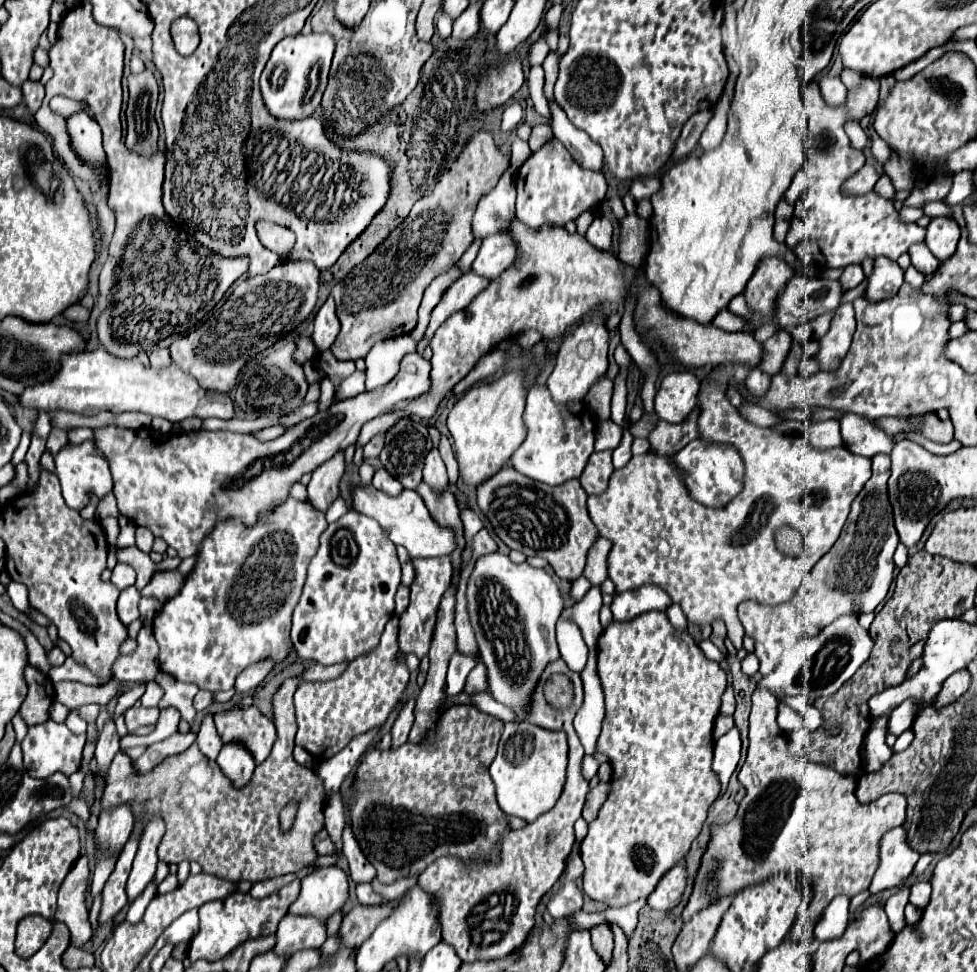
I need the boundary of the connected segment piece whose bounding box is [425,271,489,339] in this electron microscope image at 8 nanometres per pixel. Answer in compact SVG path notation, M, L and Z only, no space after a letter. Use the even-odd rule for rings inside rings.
M473 271L465 273L459 281L455 281L447 293L443 295L441 303L433 309L431 313L431 323L425 331L425 339L431 339L431 335L435 335L435 331L439 329L439 325L453 313L465 309L485 287L489 285L487 277L479 277Z

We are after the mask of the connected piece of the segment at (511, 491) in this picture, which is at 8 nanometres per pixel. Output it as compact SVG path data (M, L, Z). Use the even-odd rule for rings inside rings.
M509 465L477 487L477 505L491 521L497 537L509 549L521 551L527 557L545 557L557 577L567 581L575 581L583 575L587 553L599 539L597 527L589 519L585 501L587 493L577 479L551 487L527 479Z

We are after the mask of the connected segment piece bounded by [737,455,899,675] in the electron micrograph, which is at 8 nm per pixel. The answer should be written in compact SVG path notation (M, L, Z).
M889 455L871 457L871 479L851 505L849 519L841 537L823 559L817 561L809 581L801 583L797 593L779 605L761 605L755 601L743 601L737 607L739 621L749 637L755 641L755 655L761 663L761 675L769 675L785 645L793 645L799 637L817 635L827 623L833 623L841 615L859 615L875 611L885 599L893 581L893 553L899 543L899 535L893 525L893 511L887 497L887 479L891 475Z

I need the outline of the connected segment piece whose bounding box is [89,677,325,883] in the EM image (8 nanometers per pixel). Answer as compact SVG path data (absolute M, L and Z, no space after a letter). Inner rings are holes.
M299 677L287 679L281 685L281 689L275 693L273 721L277 729L277 739L271 755L255 769L251 783L245 785L243 789L233 789L229 779L219 771L219 767L213 761L207 761L201 755L201 751L195 747L195 743L187 751L165 759L159 767L155 767L151 773L145 773L145 775L137 775L131 759L125 753L117 753L115 759L111 761L111 767L107 767L105 772L98 769L94 757L90 761L89 767L92 773L100 774L105 779L105 793L101 799L103 809L113 809L115 805L129 803L133 807L135 817L143 817L145 821L149 821L149 817L153 813L161 815L167 825L167 833L163 835L163 839L159 843L159 859L165 863L179 863L183 859L197 861L203 867L203 873L219 875L221 879L229 879L229 881L247 879L251 883L259 883L265 879L301 871L303 867L307 867L309 863L313 863L317 859L317 853L313 849L313 837L323 829L325 803L323 803L323 783L315 775L315 771L305 769L293 761L297 732L293 693L295 693L299 681L301 681ZM197 765L205 767L205 781L199 785L191 781L191 769ZM293 799L299 801L299 811L297 811L291 831L281 835L279 833L279 811L287 805L287 801L293 801Z

